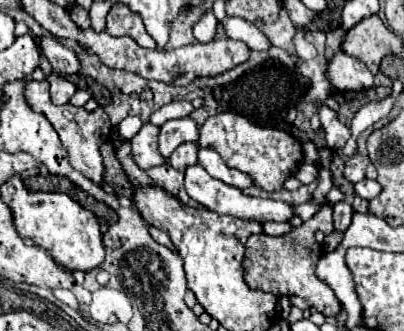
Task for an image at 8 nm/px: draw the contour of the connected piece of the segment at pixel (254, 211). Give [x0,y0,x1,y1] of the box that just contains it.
[185,164,295,222]

